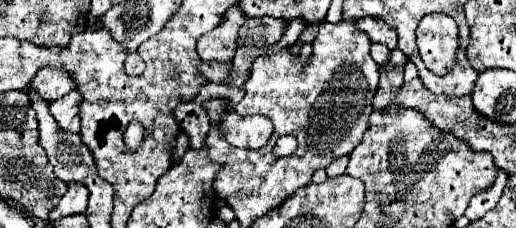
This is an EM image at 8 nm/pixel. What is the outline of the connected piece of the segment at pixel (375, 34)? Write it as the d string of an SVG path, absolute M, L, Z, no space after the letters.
M360 18L356 20L356 26L368 34L368 38L372 42L380 42L380 44L386 44L390 50L396 48L396 30L394 28L388 28L388 24L384 24L384 20L378 20L378 18Z

